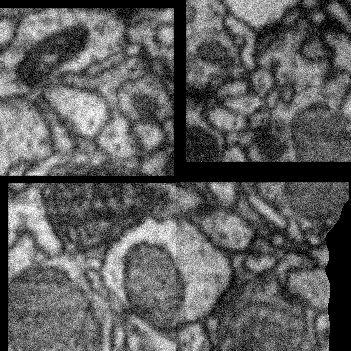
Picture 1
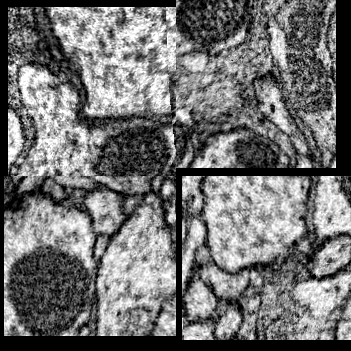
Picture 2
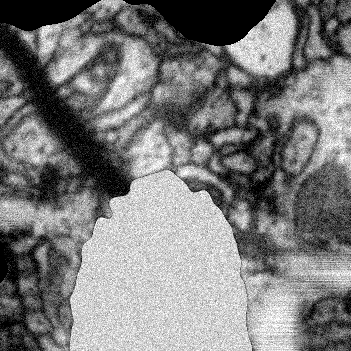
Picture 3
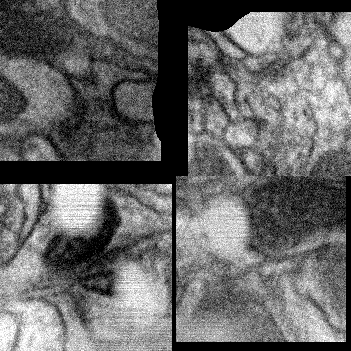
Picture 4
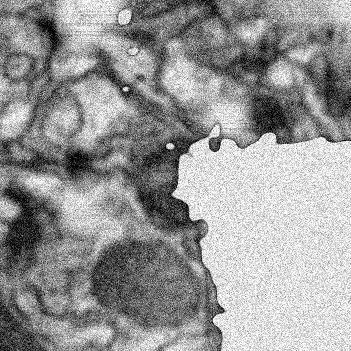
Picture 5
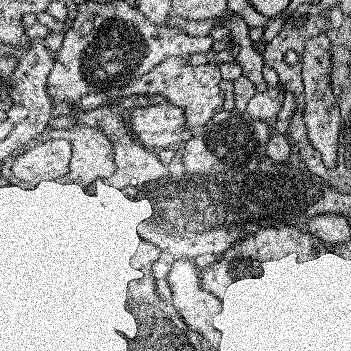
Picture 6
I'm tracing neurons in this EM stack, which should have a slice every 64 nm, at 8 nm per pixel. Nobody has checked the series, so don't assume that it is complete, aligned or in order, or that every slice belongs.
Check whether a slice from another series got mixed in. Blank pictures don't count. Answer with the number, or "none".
2

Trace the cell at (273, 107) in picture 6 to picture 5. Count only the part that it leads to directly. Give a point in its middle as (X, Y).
(307, 55)

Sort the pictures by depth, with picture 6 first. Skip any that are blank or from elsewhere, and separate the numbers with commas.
6, 4, 3, 1, 5

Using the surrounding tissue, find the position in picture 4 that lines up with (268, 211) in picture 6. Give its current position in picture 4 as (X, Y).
(23, 46)

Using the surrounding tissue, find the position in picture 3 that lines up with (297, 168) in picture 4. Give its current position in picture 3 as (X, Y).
(283, 191)

